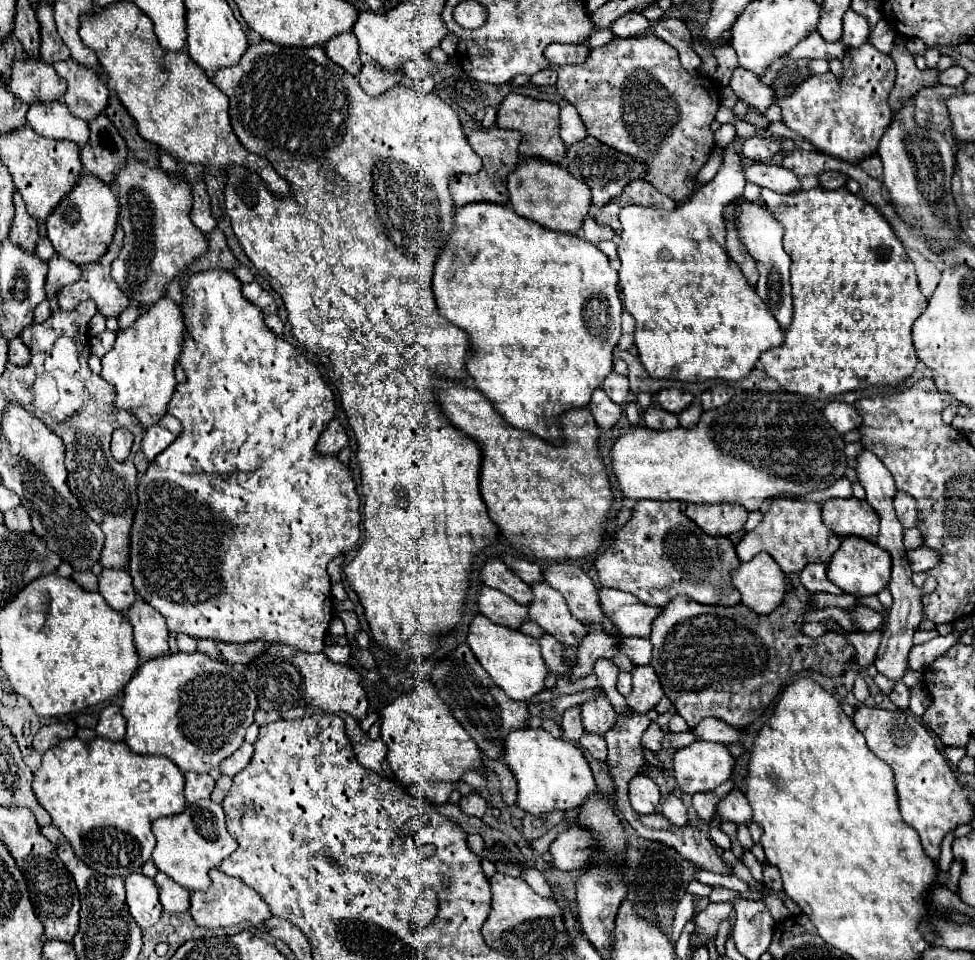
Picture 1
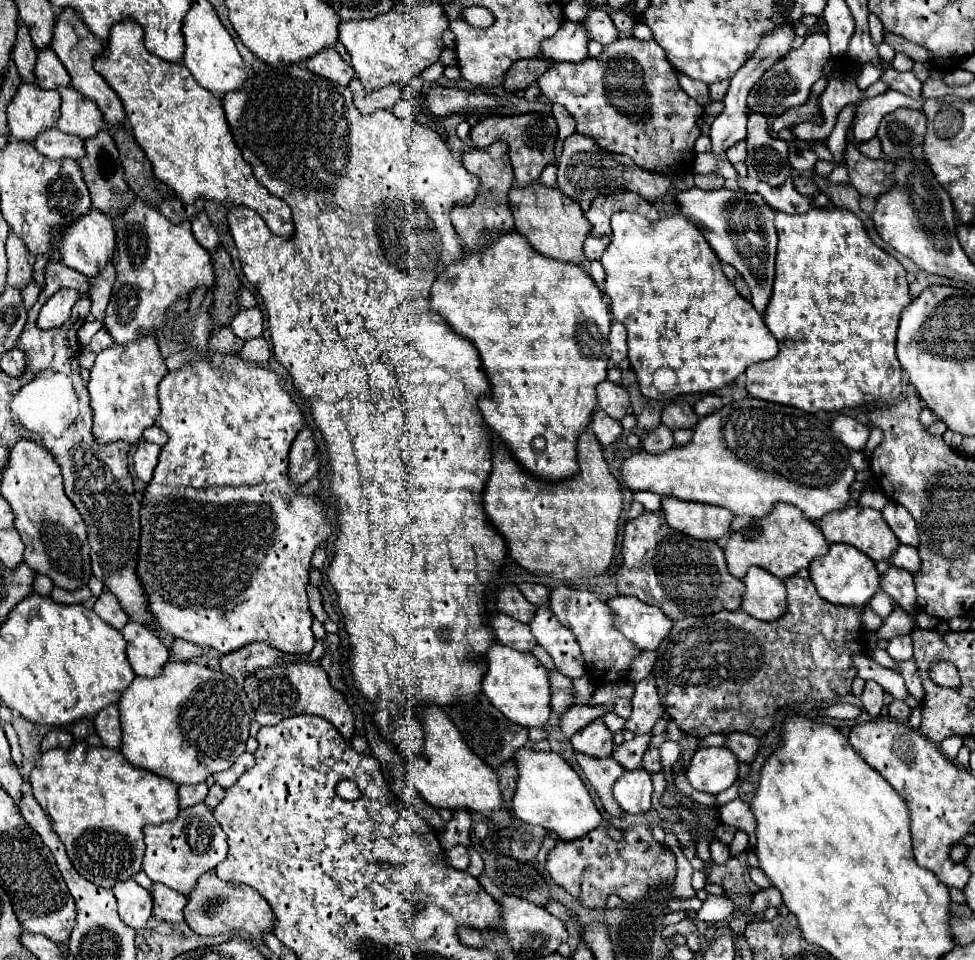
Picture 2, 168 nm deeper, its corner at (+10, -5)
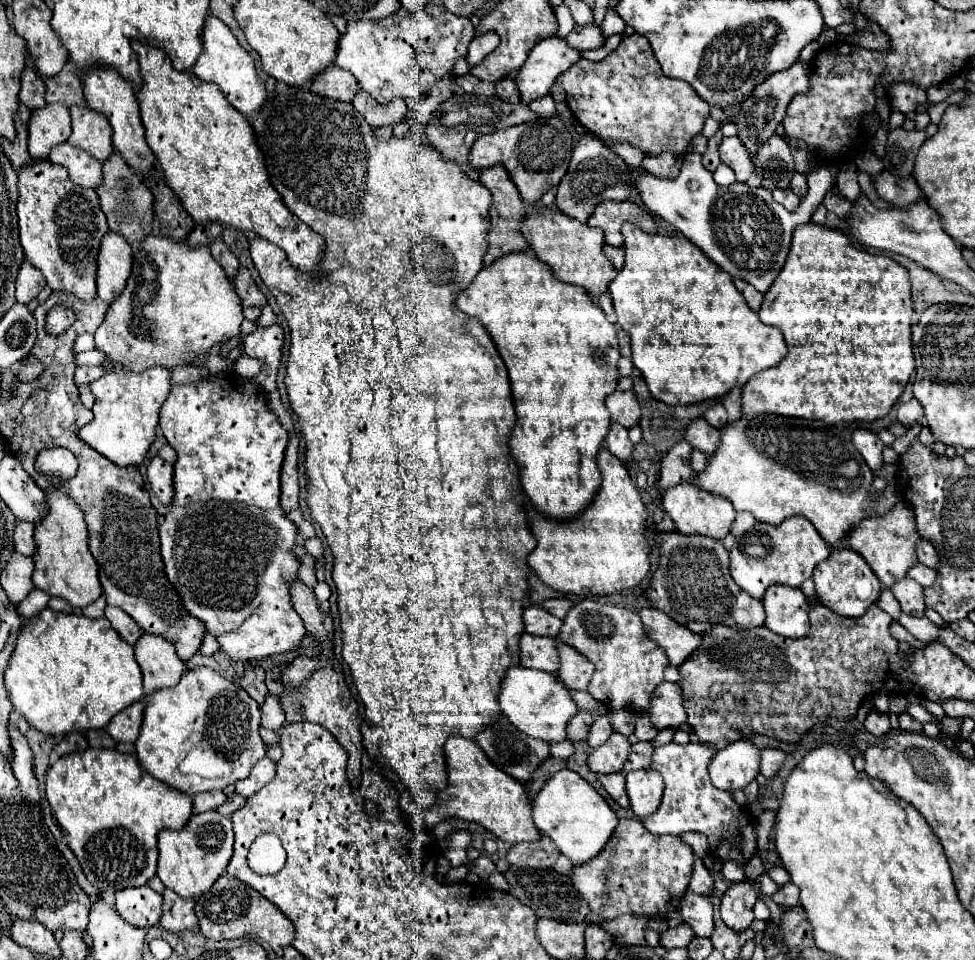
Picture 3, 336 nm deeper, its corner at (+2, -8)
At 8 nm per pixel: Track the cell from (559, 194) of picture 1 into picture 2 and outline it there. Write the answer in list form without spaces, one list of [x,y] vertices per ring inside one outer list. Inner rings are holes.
[[[531,183],[529,187],[513,187],[509,193],[509,207],[515,219],[515,229],[527,237],[529,245],[535,247],[537,253],[567,261],[579,267],[585,267],[585,253],[583,253],[583,243],[591,231],[589,221],[585,219],[581,207],[565,197],[559,189],[547,189],[541,183]]]

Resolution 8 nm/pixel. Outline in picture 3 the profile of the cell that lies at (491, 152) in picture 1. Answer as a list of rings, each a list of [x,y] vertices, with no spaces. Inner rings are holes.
[[[495,164],[495,166],[489,166],[485,170],[481,170],[481,178],[479,178],[493,194],[493,202],[491,202],[491,208],[489,208],[489,218],[491,218],[491,230],[487,234],[487,242],[489,242],[489,248],[487,248],[487,254],[485,254],[485,266],[489,266],[491,262],[495,262],[497,258],[509,254],[509,252],[517,252],[517,250],[527,250],[527,240],[523,238],[521,230],[519,230],[519,222],[521,218],[527,214],[527,204],[521,200],[519,196],[519,190],[515,188],[513,180],[509,178],[507,170],[503,164]]]

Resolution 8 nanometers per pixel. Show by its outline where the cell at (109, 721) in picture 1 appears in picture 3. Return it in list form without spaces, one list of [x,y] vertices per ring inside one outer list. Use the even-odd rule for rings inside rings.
[[[139,700],[139,702],[133,702],[131,706],[127,706],[125,710],[121,710],[119,714],[115,714],[111,718],[111,722],[107,724],[107,732],[111,734],[111,738],[117,742],[133,744],[139,736],[143,708],[145,708],[145,700]]]

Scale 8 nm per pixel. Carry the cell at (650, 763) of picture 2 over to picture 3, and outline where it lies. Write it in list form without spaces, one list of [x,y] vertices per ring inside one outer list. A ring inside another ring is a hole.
[[[669,742],[665,746],[655,748],[651,768],[663,776],[665,792],[663,792],[663,800],[661,800],[659,810],[655,814],[651,814],[649,818],[645,818],[643,824],[653,834],[681,834],[681,832],[689,832],[689,830],[703,832],[709,838],[711,852],[717,858],[721,858],[721,860],[731,858],[731,860],[737,860],[737,862],[745,864],[753,856],[753,852],[757,850],[757,836],[755,836],[753,828],[749,828],[751,818],[749,818],[747,810],[731,798],[731,792],[721,792],[721,790],[713,788],[713,784],[709,780],[709,774],[707,774],[707,766],[709,766],[709,760],[713,758],[713,752],[717,752],[717,750],[709,748],[707,744],[701,744],[701,742],[695,742],[695,744],[689,742],[687,746],[679,746],[675,742]]]

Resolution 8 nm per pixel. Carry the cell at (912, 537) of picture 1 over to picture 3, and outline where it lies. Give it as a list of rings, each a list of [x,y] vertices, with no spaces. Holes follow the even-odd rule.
[[[917,562],[917,564],[913,564],[913,568],[907,570],[907,576],[913,578],[913,580],[917,580],[921,586],[929,586],[929,584],[935,582],[937,570],[935,568],[929,568],[929,566],[921,564],[921,562]]]

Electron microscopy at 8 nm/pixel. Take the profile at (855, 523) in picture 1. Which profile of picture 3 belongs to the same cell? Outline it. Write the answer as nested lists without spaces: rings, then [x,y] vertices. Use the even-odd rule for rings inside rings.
[[[901,500],[885,516],[879,516],[879,514],[865,516],[865,520],[861,524],[857,524],[845,536],[845,546],[853,548],[855,552],[859,552],[865,558],[865,562],[869,562],[869,566],[873,568],[873,572],[877,574],[877,578],[881,580],[883,586],[891,586],[897,580],[901,580],[907,574],[907,570],[917,562],[917,556],[915,556],[917,540],[919,540],[919,532],[915,530],[913,510],[907,502]]]

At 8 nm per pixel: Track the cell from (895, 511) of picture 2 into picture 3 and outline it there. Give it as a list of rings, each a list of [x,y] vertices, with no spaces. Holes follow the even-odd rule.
[[[919,540],[917,542],[917,560],[921,564],[927,564],[927,566],[935,566],[937,568],[939,558],[937,558],[937,552],[935,552],[935,548],[933,548],[933,544],[929,540]]]

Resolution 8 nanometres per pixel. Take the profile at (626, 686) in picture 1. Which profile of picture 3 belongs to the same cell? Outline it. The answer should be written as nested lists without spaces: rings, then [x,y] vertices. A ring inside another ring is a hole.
[[[647,712],[637,714],[635,736],[637,736],[637,740],[653,740],[653,738],[657,736],[657,730],[649,724],[649,716],[647,716]]]

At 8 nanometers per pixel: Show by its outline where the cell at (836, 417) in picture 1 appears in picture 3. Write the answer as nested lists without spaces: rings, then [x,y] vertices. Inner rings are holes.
[[[855,428],[853,430],[853,444],[855,448],[861,452],[861,456],[865,458],[865,462],[869,464],[871,470],[877,470],[883,466],[883,448],[885,444],[879,440],[879,436],[867,428]]]

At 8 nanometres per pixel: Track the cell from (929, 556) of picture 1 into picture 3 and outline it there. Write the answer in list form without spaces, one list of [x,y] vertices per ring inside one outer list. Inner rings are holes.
[[[905,576],[897,584],[891,586],[891,592],[895,594],[903,612],[907,612],[911,616],[923,616],[925,600],[923,600],[923,586],[921,584],[917,584]]]

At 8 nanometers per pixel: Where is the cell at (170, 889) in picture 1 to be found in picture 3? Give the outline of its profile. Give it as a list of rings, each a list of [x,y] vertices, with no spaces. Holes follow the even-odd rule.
[[[165,888],[165,892],[163,892],[163,916],[159,920],[161,928],[171,930],[171,932],[195,928],[197,916],[195,916],[193,908],[195,908],[193,900],[181,898],[173,890]]]

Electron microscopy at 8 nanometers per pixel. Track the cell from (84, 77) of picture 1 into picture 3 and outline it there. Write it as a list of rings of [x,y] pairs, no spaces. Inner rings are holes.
[[[73,106],[71,108],[73,118],[73,132],[69,136],[69,144],[87,150],[97,160],[105,160],[111,156],[111,126],[105,114],[91,110],[89,106]]]

